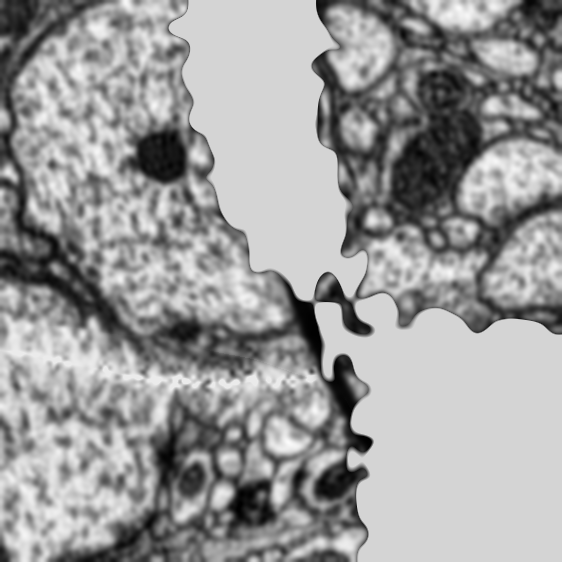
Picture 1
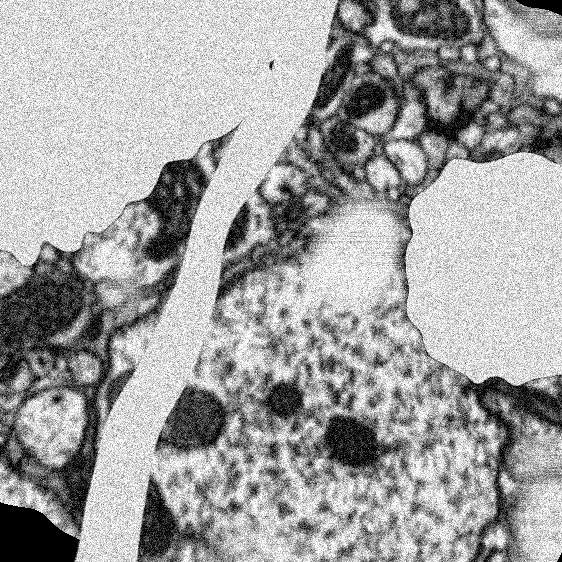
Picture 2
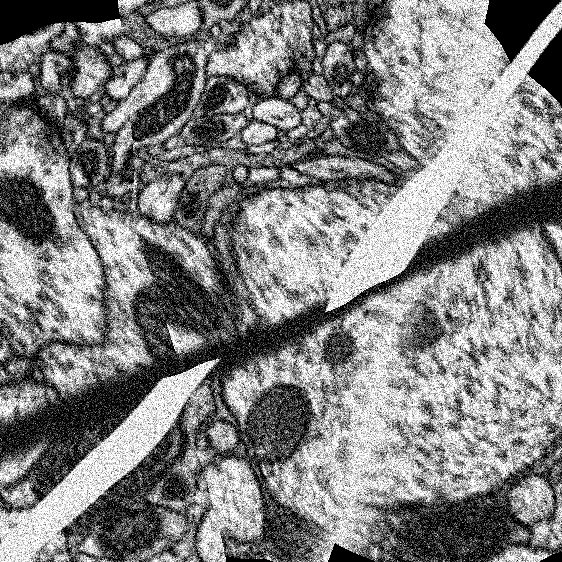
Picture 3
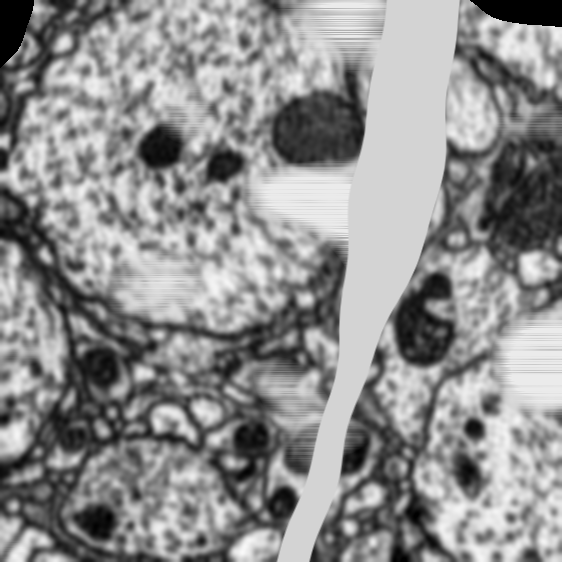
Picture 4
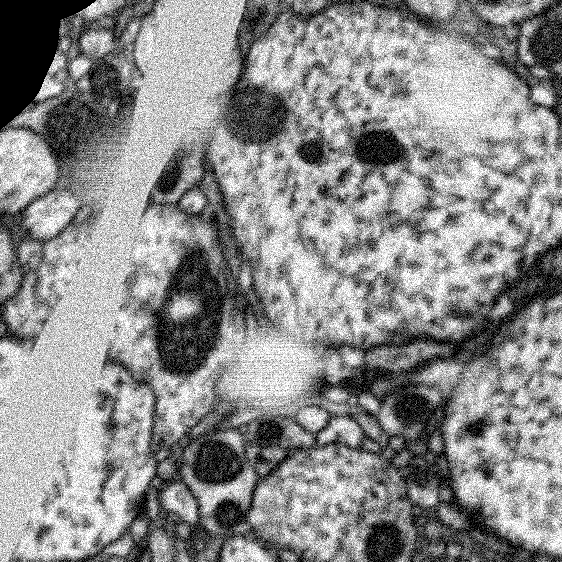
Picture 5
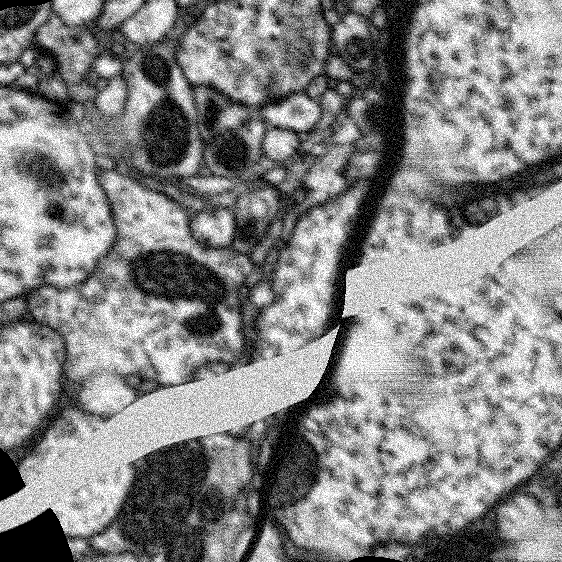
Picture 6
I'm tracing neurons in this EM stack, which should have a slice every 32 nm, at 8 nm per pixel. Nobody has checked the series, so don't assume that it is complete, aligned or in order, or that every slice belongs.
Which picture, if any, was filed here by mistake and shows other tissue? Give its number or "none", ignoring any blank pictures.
none

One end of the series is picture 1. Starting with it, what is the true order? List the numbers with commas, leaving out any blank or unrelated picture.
1, 2, 3, 6, 4, 5

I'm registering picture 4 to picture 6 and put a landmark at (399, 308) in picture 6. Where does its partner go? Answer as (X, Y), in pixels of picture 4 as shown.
(122, 204)

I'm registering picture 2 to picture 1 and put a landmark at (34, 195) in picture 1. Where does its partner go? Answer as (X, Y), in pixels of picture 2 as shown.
(489, 452)

